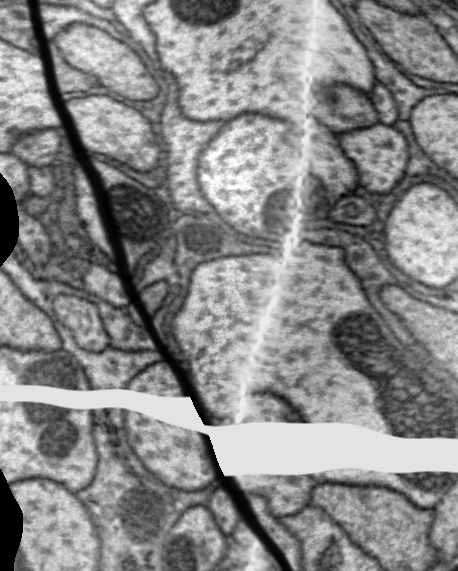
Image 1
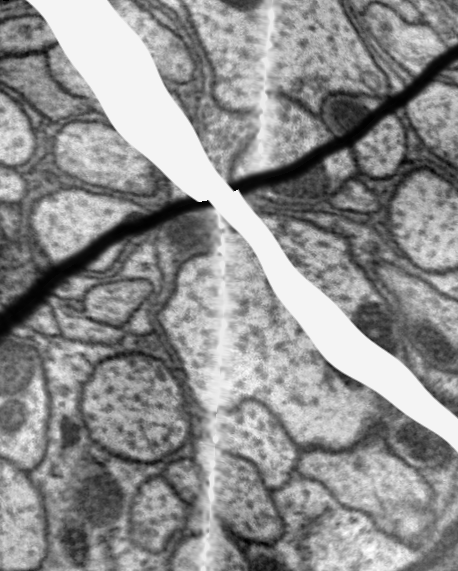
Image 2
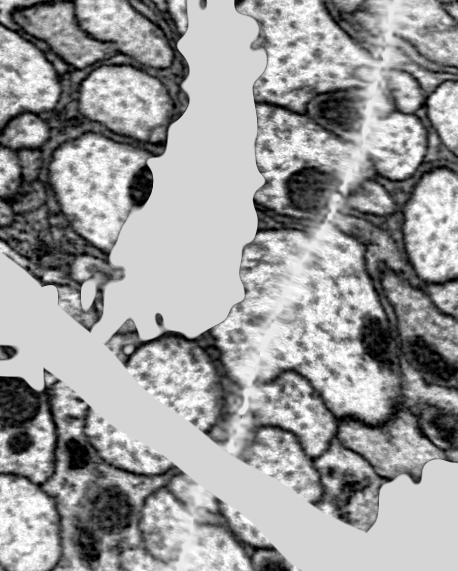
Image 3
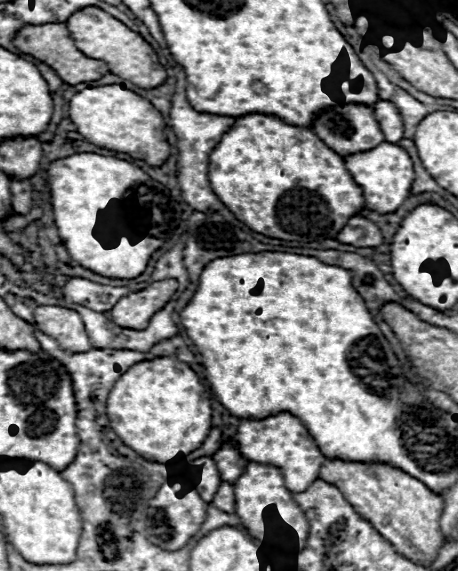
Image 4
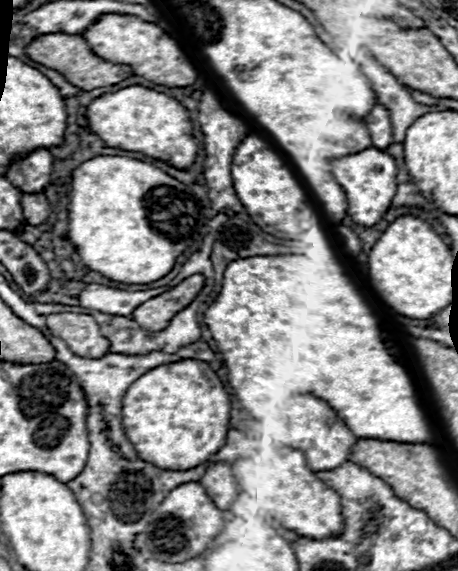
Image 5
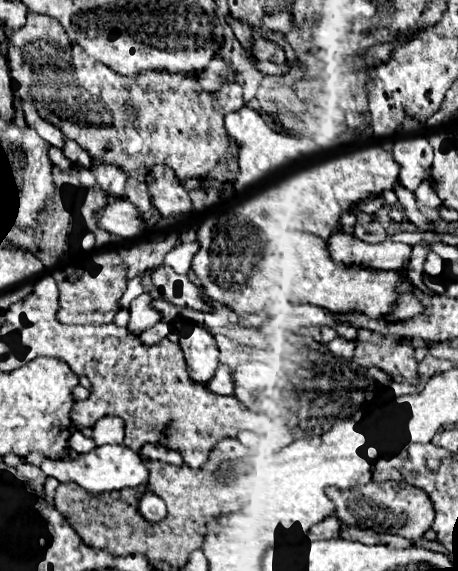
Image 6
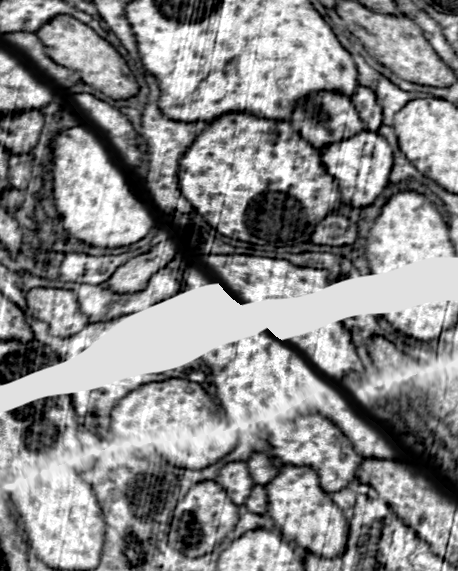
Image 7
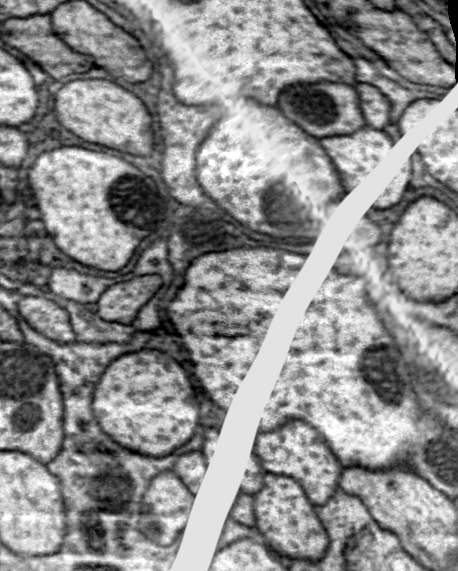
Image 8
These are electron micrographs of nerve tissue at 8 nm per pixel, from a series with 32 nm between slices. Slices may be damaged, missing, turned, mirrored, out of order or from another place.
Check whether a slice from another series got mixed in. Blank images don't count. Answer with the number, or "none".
6

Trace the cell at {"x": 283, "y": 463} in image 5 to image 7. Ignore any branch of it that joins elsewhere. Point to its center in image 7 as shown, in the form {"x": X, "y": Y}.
{"x": 304, "y": 513}

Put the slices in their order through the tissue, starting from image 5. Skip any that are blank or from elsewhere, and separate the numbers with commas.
5, 1, 7, 4, 8, 2, 3

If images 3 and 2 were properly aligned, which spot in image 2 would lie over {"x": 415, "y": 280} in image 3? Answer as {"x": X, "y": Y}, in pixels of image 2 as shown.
{"x": 410, "y": 267}

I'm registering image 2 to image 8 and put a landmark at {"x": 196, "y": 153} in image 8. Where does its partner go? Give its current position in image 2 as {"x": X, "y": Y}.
{"x": 232, "y": 171}

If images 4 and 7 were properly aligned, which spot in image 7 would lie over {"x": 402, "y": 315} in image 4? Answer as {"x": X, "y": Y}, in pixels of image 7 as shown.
{"x": 384, "y": 347}

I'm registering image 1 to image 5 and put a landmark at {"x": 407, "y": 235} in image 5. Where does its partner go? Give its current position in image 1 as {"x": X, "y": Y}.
{"x": 426, "y": 203}

